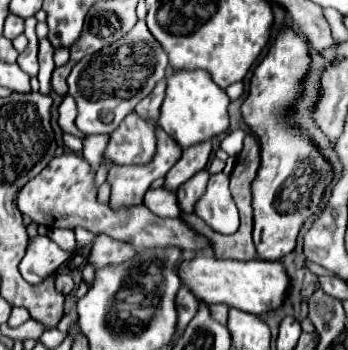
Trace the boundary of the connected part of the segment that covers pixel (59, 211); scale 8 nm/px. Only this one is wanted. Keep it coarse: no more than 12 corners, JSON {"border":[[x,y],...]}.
{"border":[[54,157],[16,195],[56,229],[144,247],[208,249],[182,219],[98,201],[90,163]]}

